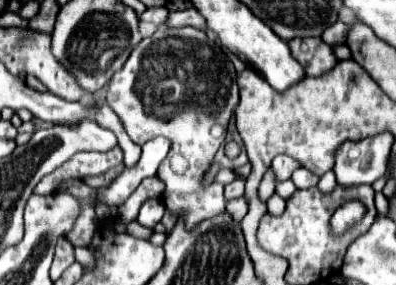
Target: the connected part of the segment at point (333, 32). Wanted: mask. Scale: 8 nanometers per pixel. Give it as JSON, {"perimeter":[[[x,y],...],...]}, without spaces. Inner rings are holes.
{"perimeter":[[[339,20],[339,22],[331,24],[329,28],[325,28],[325,32],[321,34],[321,38],[323,38],[323,42],[327,42],[329,46],[345,44],[345,32],[347,32],[347,26]]]}

